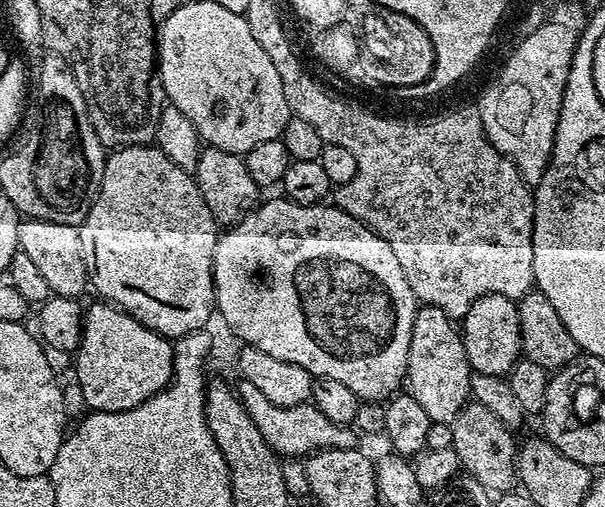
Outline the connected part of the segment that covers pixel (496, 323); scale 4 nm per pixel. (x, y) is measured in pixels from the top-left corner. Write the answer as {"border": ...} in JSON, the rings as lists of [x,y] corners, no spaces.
{"border":[[[486,295],[472,304],[470,311],[462,318],[462,336],[473,374],[504,379],[516,362],[521,360],[520,324],[516,306],[517,302],[511,297]]]}

